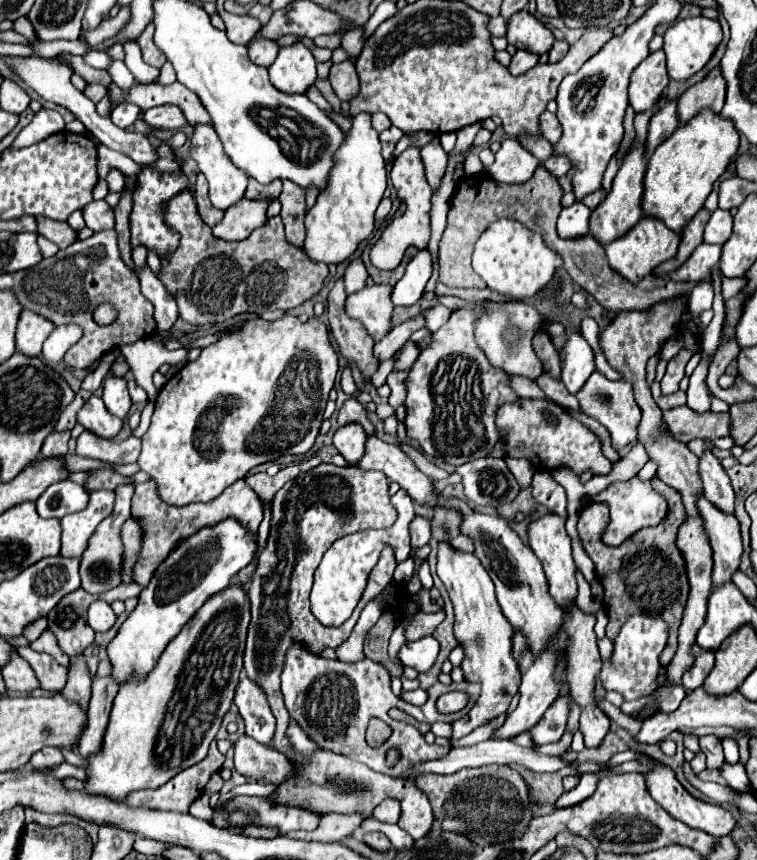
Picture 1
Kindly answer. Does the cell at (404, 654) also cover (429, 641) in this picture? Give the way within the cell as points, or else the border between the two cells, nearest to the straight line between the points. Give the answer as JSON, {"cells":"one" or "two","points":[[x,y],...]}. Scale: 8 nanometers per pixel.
{"cells":"one","points":[[409,655]]}

